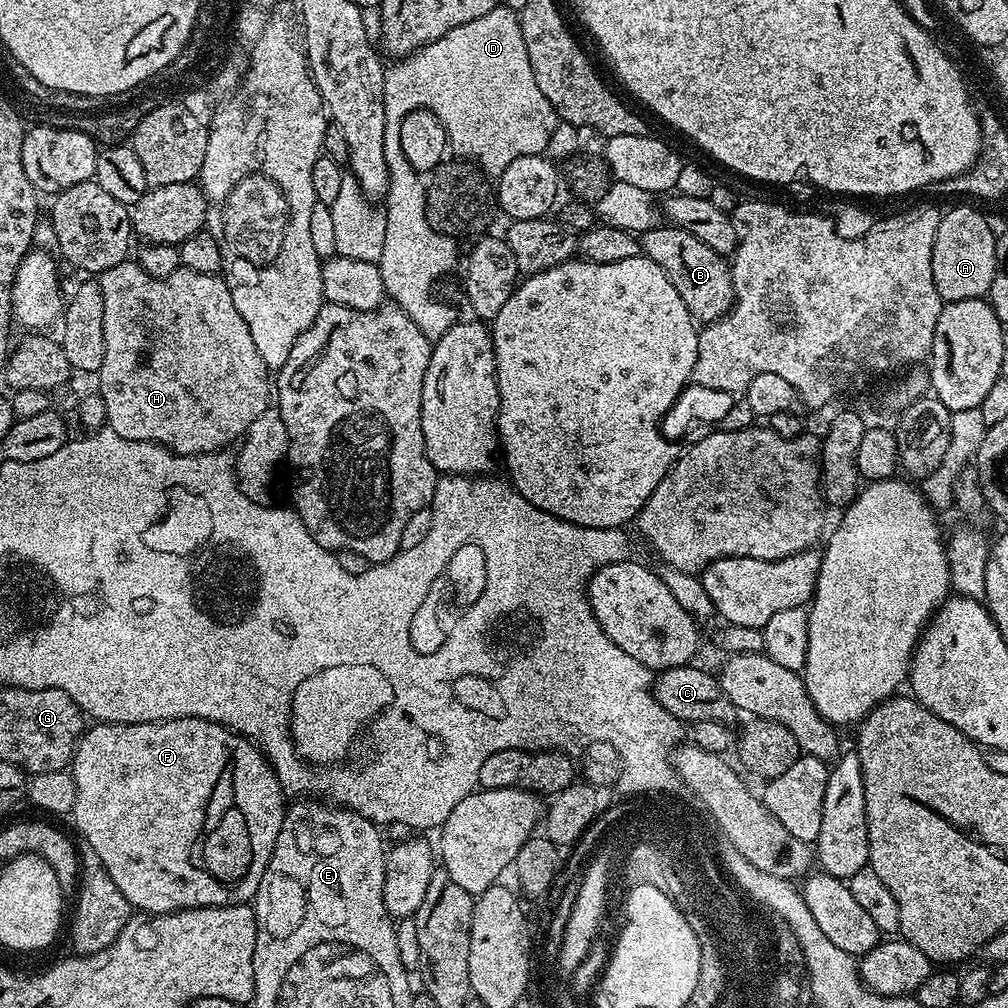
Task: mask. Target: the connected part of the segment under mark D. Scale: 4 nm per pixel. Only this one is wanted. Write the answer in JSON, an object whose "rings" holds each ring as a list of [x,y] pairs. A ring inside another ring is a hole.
{"rings":[[[501,6],[490,10],[490,14],[486,14],[482,18],[474,18],[470,22],[466,22],[464,26],[454,26],[454,30],[450,30],[446,34],[442,34],[442,38],[438,38],[434,42],[427,44],[425,48],[419,48],[416,52],[412,52],[409,56],[397,59],[396,64],[387,69],[384,74],[384,113],[386,114],[386,122],[388,128],[392,132],[400,132],[402,126],[402,118],[406,118],[406,114],[410,114],[419,108],[426,108],[433,112],[435,116],[442,122],[442,126],[448,135],[448,142],[451,151],[457,152],[457,157],[463,158],[465,161],[471,162],[475,167],[479,168],[481,173],[492,175],[497,178],[506,170],[506,166],[516,158],[522,155],[541,155],[547,153],[548,143],[551,135],[558,123],[556,112],[550,106],[550,102],[546,102],[546,94],[542,94],[542,90],[538,90],[538,82],[534,82],[534,70],[530,70],[530,58],[526,54],[526,42],[520,33],[520,21],[507,6]]]}

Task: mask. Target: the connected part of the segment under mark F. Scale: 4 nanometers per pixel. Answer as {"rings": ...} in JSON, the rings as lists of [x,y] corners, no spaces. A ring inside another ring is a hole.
{"rings":[[[202,718],[159,720],[157,724],[96,722],[81,735],[80,741],[76,744],[70,771],[76,787],[70,820],[76,823],[77,830],[84,835],[83,843],[94,846],[94,854],[98,854],[98,858],[102,858],[102,866],[106,866],[106,874],[114,878],[114,886],[122,890],[122,894],[133,909],[144,914],[159,914],[183,912],[186,908],[224,908],[227,904],[249,903],[255,897],[258,886],[262,882],[262,874],[272,857],[278,830],[282,830],[286,811],[286,793],[281,788],[271,764],[268,763],[267,756],[247,736],[239,736],[231,728],[223,728],[221,724]]]}

